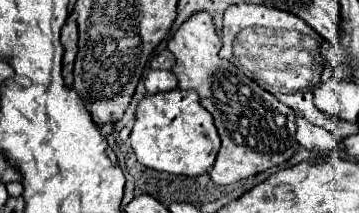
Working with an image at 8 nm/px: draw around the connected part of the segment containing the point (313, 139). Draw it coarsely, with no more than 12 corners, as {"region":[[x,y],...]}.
{"region":[[297,114],[297,142],[307,150],[333,150],[333,136]]}

